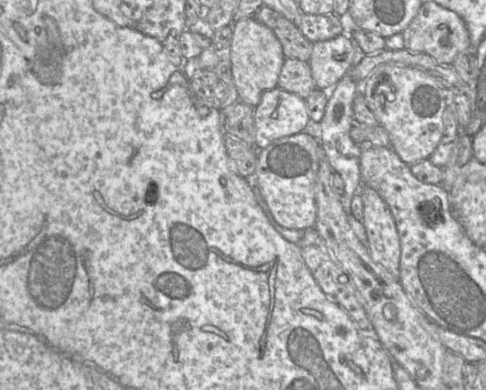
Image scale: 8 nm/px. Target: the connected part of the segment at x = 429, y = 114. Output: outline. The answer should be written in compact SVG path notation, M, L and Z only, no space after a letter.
M390 64L377 66L361 87L361 93L369 103L374 117L389 136L390 147L409 166L428 159L438 146L444 131L443 113L450 104L450 92L421 70Z

